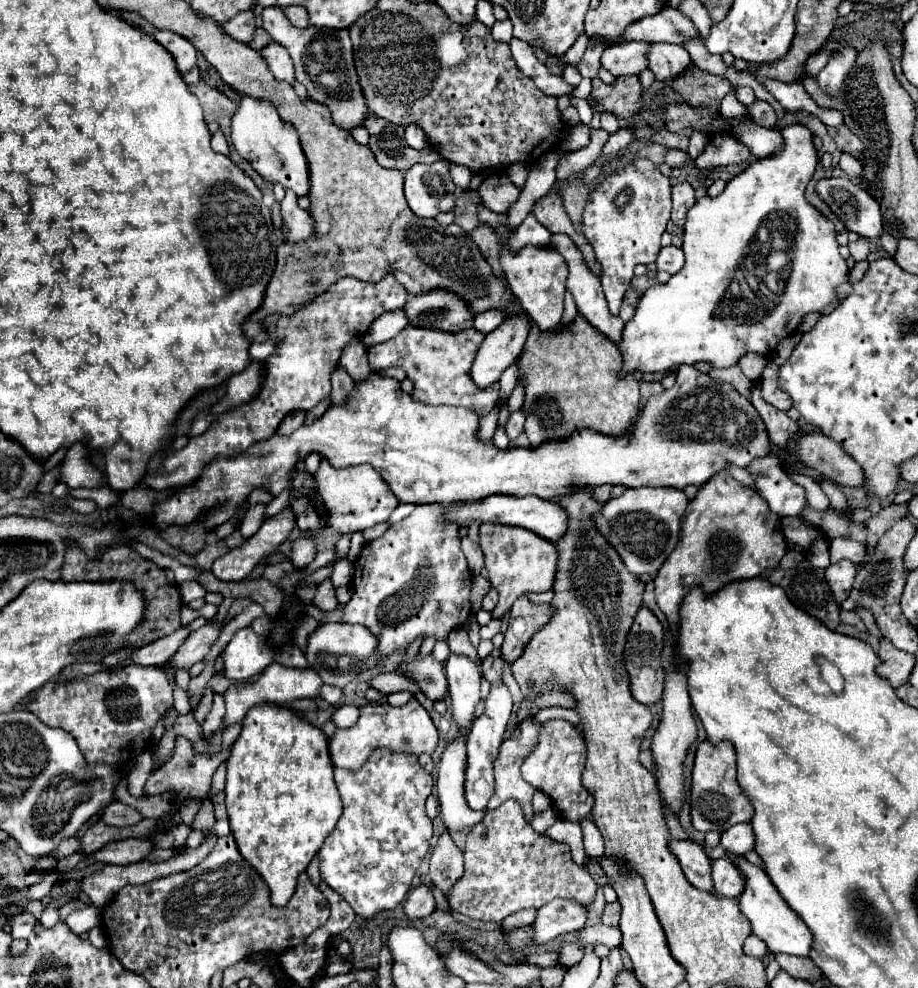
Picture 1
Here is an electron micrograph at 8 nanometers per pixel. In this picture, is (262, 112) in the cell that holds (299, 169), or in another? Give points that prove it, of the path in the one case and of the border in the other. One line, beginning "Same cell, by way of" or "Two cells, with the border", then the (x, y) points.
Same cell, by way of (284, 140)

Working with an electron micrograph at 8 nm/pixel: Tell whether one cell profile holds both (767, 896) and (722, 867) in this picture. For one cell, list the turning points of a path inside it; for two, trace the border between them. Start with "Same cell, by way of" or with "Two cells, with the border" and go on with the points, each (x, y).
Two cells, with the border (735, 856), (734, 865), (738, 866), (746, 880), (745, 889), (738, 899)

